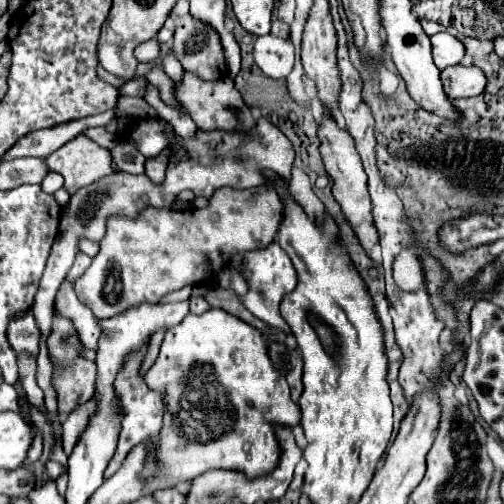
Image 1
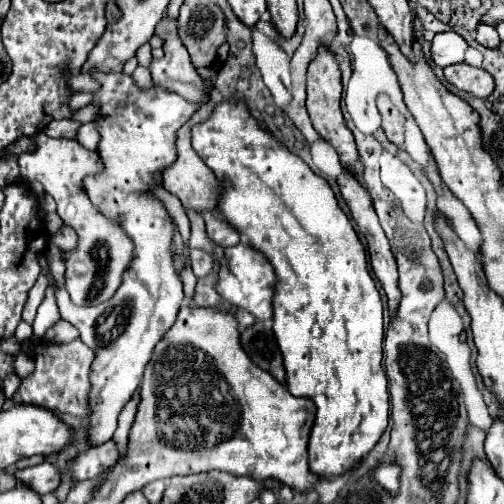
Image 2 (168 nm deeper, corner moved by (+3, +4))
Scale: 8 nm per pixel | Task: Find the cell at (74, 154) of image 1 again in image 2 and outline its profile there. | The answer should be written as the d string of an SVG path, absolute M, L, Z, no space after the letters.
M45 132L35 134L33 144L33 152L19 154L21 178L41 182L45 192L55 198L61 220L73 226L79 236L77 248L67 252L61 250L65 262L65 288L71 302L75 306L97 306L107 302L121 284L121 274L133 258L133 242L117 228L117 224L113 224L113 220L105 220L105 216L93 208L89 196L85 196L85 188L81 188L81 180L89 176L89 172L97 172L97 168L101 168L101 160L97 160L95 152L79 146L75 140L55 140L45 136Z

